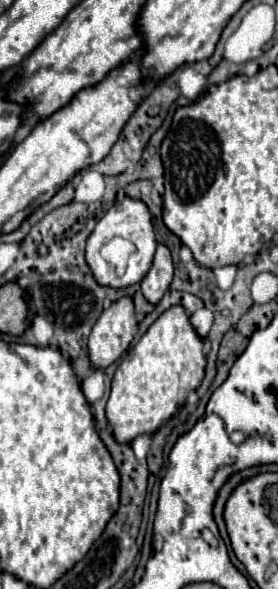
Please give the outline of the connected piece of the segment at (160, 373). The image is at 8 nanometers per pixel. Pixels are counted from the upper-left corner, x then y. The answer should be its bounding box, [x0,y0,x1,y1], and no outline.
[106,307,204,443]

